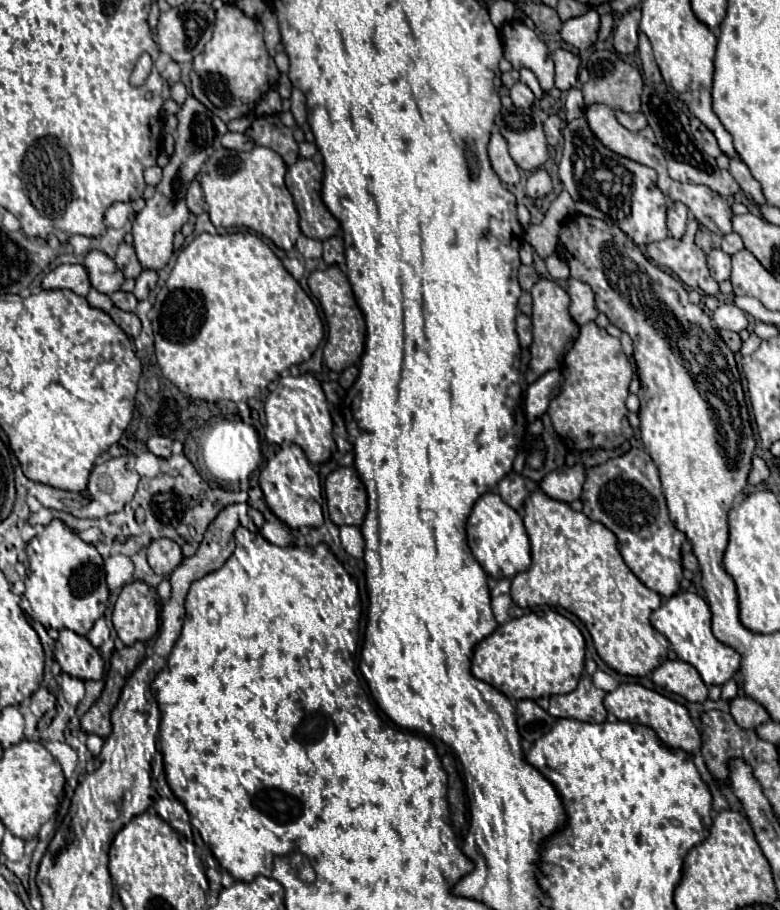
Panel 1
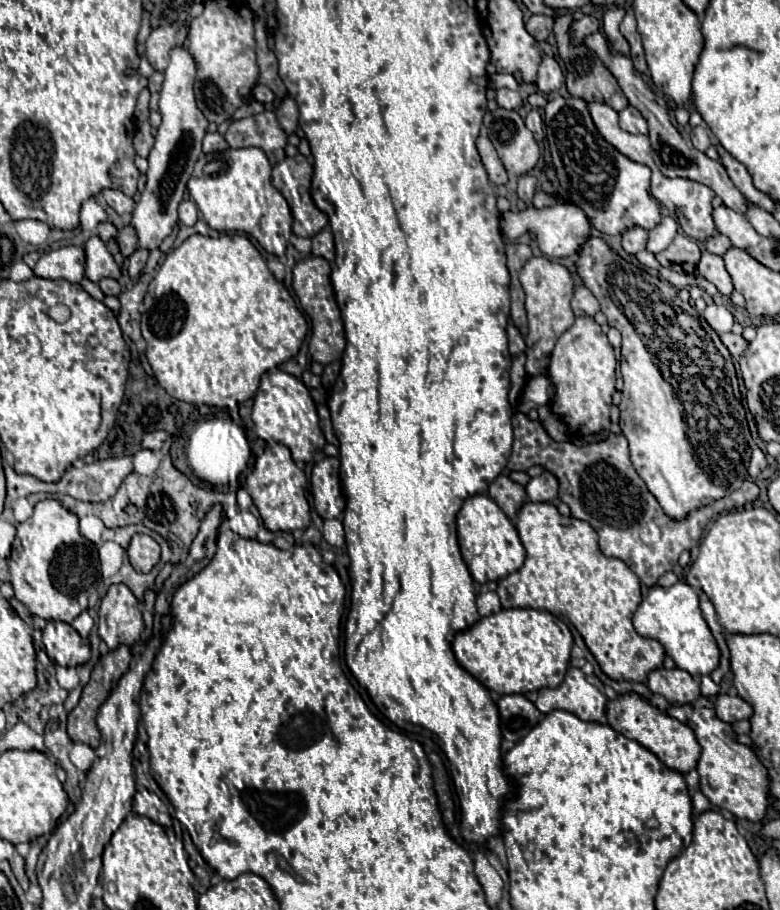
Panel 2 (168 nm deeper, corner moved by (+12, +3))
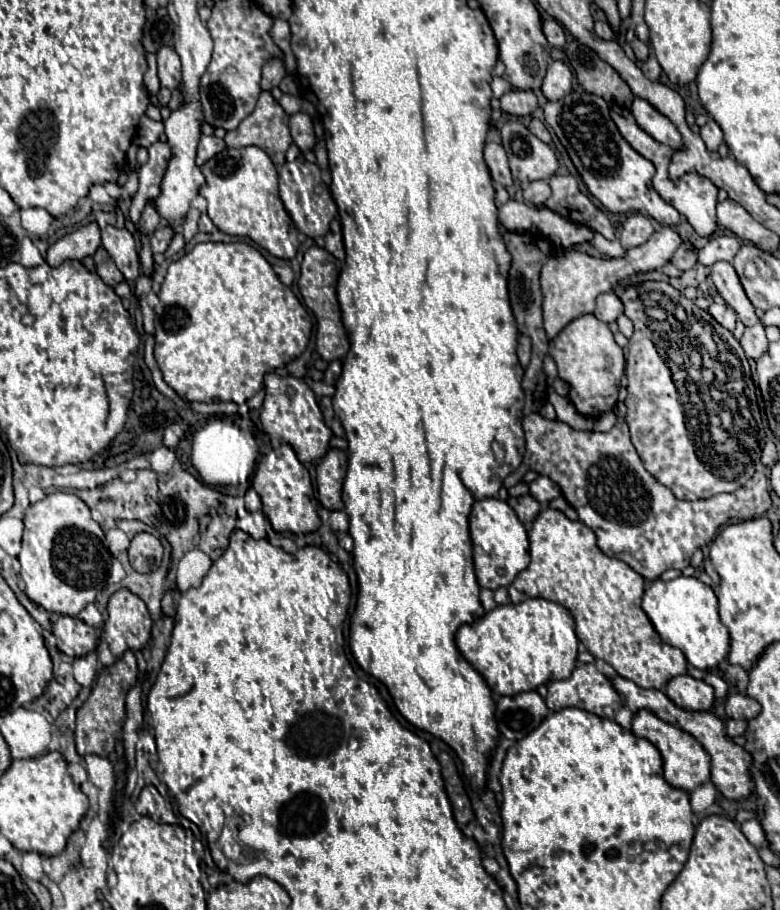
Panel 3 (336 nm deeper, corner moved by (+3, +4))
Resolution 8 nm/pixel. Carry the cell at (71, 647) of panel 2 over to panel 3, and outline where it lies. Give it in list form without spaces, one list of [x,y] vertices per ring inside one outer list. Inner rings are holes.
[[[61,615],[53,623],[53,635],[57,637],[57,649],[73,659],[95,651],[97,631],[77,617]]]

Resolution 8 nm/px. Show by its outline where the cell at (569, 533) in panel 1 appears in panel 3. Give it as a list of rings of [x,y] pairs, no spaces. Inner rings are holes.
[[[547,507],[535,517],[531,531],[529,531],[529,543],[531,543],[529,547],[531,563],[509,585],[511,603],[521,603],[523,599],[531,599],[531,597],[543,597],[547,601],[563,605],[575,619],[579,641],[595,657],[613,665],[613,669],[621,677],[633,681],[635,685],[643,689],[661,689],[667,685],[669,679],[673,679],[675,675],[683,675],[687,671],[685,655],[679,649],[661,641],[649,617],[641,609],[641,597],[645,593],[645,579],[621,559],[603,555],[603,551],[597,547],[595,533],[585,523],[571,521],[565,517],[563,511]]]

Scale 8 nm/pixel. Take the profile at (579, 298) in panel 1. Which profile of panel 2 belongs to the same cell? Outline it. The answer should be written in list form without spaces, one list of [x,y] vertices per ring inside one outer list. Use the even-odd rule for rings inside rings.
[[[576,286],[574,298],[572,298],[572,310],[576,316],[594,316],[600,310],[600,304],[586,286]]]

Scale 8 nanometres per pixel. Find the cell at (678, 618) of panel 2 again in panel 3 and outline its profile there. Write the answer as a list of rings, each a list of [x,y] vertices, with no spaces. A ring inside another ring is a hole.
[[[677,577],[673,581],[653,581],[643,595],[641,609],[651,619],[659,637],[683,651],[689,665],[709,671],[729,655],[729,633],[717,613],[717,597],[711,587],[695,577]]]

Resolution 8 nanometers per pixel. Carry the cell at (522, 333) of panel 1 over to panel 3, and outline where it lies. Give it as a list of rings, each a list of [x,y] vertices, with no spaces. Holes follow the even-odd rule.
[[[521,335],[519,337],[519,347],[517,347],[517,355],[519,355],[519,361],[523,367],[527,367],[529,363],[529,357],[531,357],[531,339],[527,335]]]

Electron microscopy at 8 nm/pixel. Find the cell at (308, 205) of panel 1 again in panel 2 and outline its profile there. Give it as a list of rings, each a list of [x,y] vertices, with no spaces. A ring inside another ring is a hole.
[[[297,154],[286,157],[272,169],[271,181],[287,200],[293,218],[292,230],[298,236],[312,238],[328,226],[328,216],[318,210],[311,196],[312,165]]]

